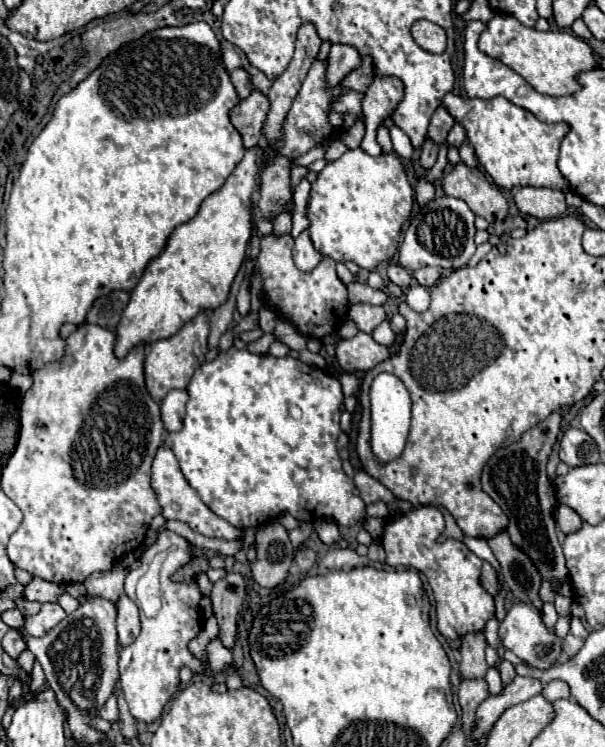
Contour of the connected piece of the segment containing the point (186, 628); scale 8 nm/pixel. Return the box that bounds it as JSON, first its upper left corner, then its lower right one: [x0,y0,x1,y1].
[120,530,234,724]

